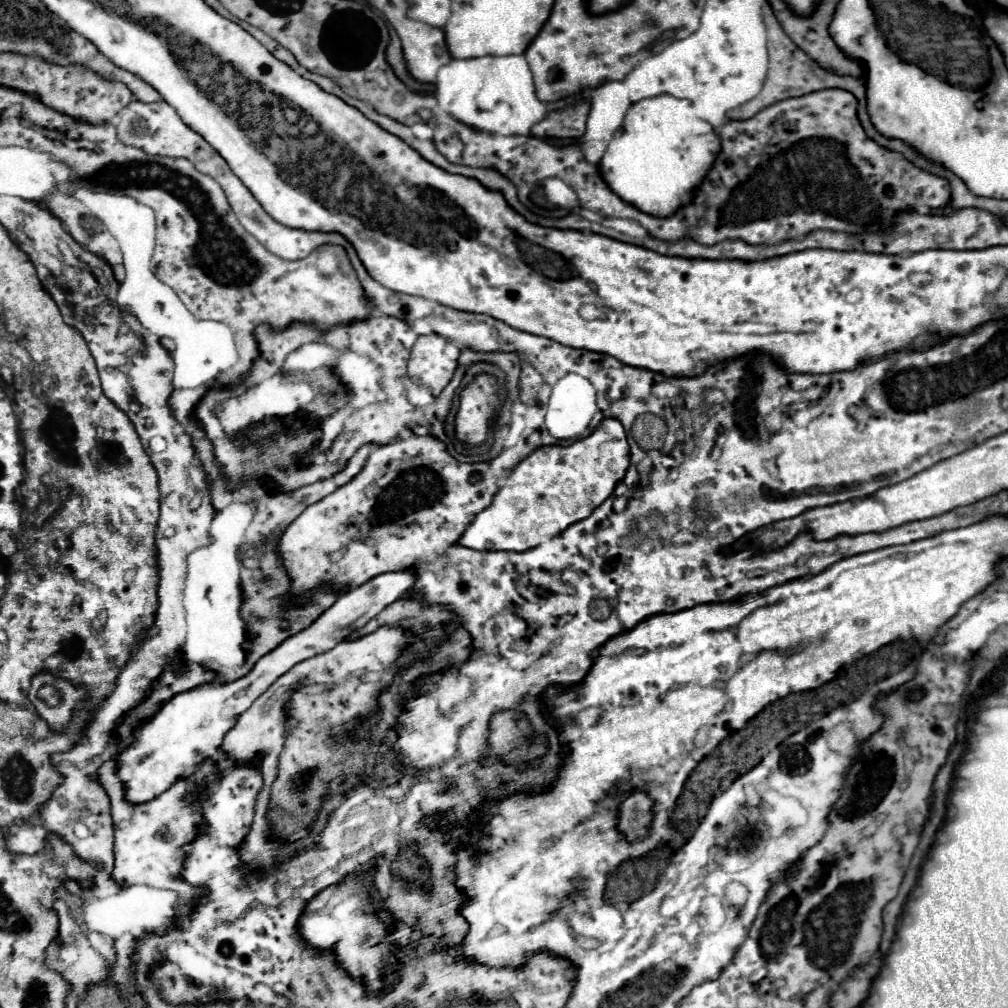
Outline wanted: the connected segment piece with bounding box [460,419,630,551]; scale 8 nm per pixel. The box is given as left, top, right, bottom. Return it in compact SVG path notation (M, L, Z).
M604 419L604 423L600 423L600 427L592 435L578 439L572 445L538 447L532 455L520 461L514 467L514 471L504 479L504 485L492 499L492 505L486 507L480 515L476 515L472 525L464 531L464 535L460 537L460 545L478 551L532 549L540 545L544 539L562 533L572 523L586 519L604 499L612 495L616 483L624 479L628 463L630 463L630 449L628 449L626 433L622 431L620 421L616 419Z

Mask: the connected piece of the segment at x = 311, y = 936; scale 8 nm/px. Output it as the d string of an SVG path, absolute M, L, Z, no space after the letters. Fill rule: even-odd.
M364 873L362 877L348 875L344 881L322 889L306 903L306 909L298 919L298 931L310 949L332 951L348 977L362 979L366 993L378 995L380 991L392 991L392 983L398 979L404 957L410 955L416 959L416 955L408 953L402 945L388 941L388 933L394 931L396 919L392 919L380 903L368 899L368 887L372 887L372 873ZM390 955L394 955L392 965L386 963Z

